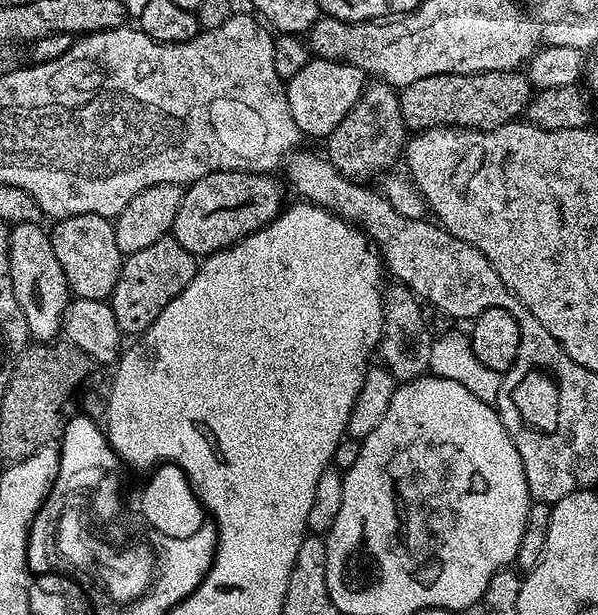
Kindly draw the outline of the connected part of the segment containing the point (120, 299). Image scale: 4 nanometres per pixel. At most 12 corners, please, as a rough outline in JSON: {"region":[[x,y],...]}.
{"region":[[173,236],[123,259],[109,299],[124,335],[142,335],[193,280]]}

